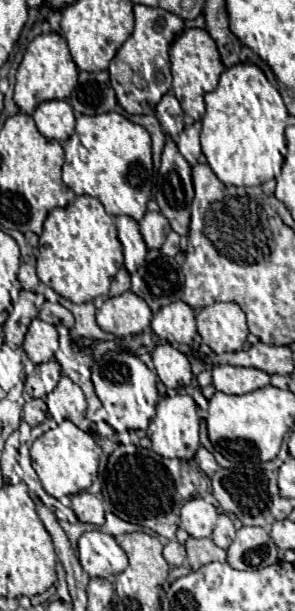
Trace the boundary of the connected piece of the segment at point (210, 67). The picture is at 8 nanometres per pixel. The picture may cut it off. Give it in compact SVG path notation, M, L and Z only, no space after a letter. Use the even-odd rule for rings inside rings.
M190 28L184 30L170 48L170 64L172 64L172 90L178 98L182 110L192 116L194 120L200 120L204 116L204 96L218 86L218 78L224 72L224 64L220 62L220 54L216 48L216 42L210 38L210 34L202 28Z

